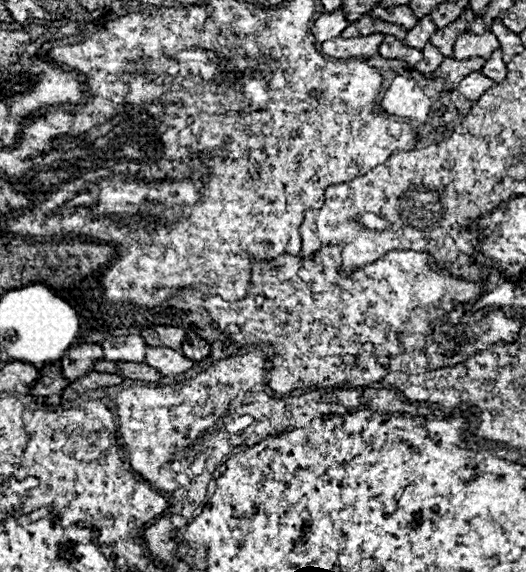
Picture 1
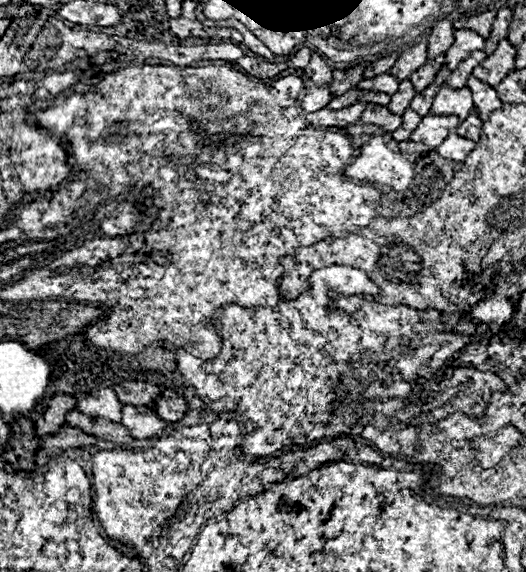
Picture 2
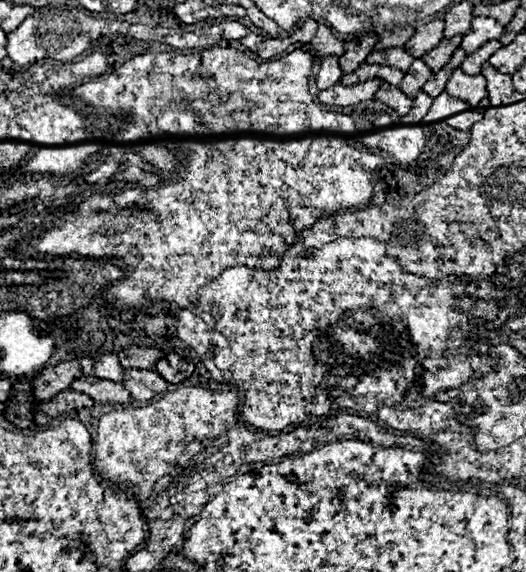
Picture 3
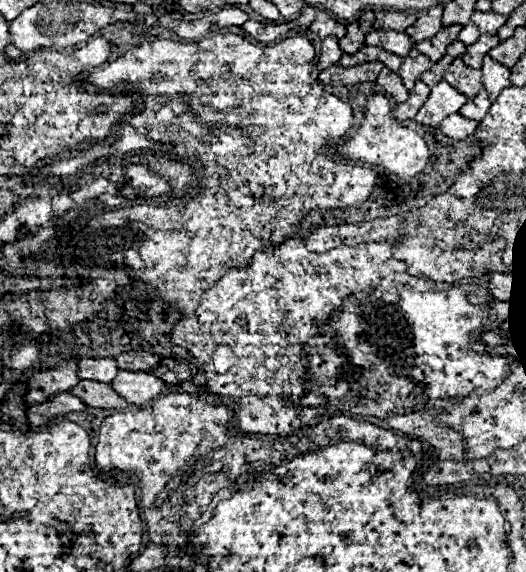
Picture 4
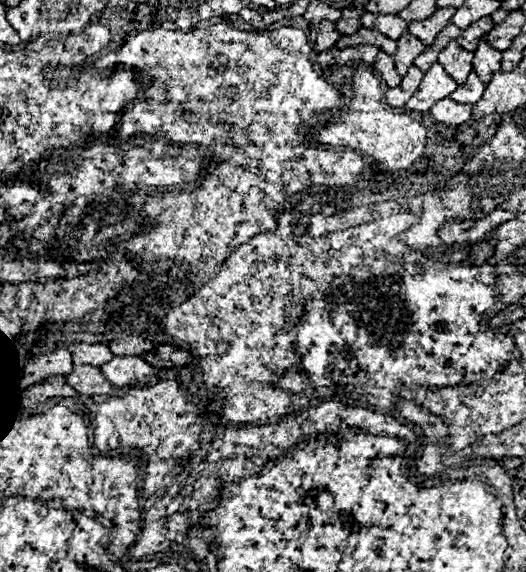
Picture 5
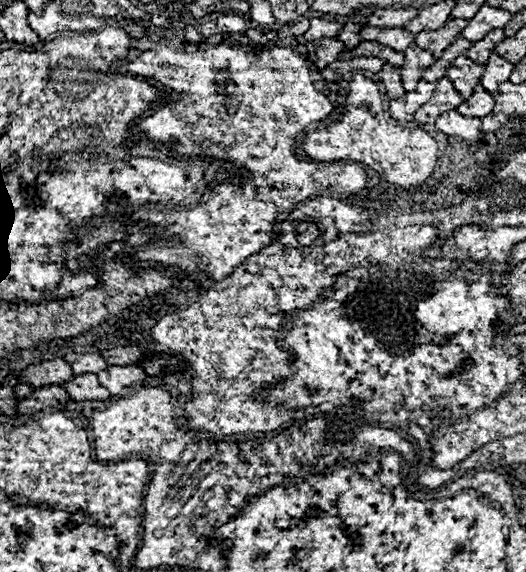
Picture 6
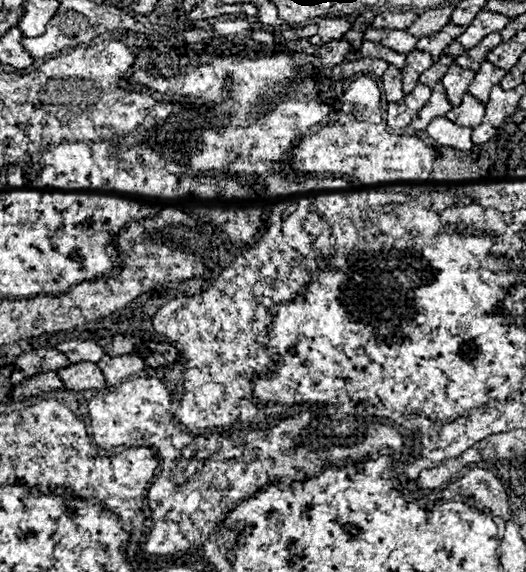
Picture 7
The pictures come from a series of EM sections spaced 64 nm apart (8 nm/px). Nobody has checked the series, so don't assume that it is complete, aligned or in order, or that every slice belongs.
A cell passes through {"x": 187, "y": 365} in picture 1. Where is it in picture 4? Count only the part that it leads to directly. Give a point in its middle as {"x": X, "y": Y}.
{"x": 138, "y": 389}

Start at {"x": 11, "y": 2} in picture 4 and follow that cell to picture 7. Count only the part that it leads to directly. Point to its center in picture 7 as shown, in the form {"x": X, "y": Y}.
{"x": 37, "y": 12}

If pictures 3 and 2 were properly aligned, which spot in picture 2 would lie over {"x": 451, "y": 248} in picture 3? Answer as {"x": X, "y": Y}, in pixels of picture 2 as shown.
{"x": 443, "y": 278}

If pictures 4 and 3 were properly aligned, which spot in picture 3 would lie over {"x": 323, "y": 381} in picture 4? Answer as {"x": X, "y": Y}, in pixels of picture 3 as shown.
{"x": 323, "y": 374}

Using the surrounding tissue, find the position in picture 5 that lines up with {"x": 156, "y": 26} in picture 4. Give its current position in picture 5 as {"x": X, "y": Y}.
{"x": 150, "y": 14}

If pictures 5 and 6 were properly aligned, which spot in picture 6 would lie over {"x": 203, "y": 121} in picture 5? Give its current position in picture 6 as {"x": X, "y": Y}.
{"x": 205, "y": 136}

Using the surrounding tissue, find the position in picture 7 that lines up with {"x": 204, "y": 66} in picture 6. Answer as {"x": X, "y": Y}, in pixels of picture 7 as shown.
{"x": 204, "y": 72}

